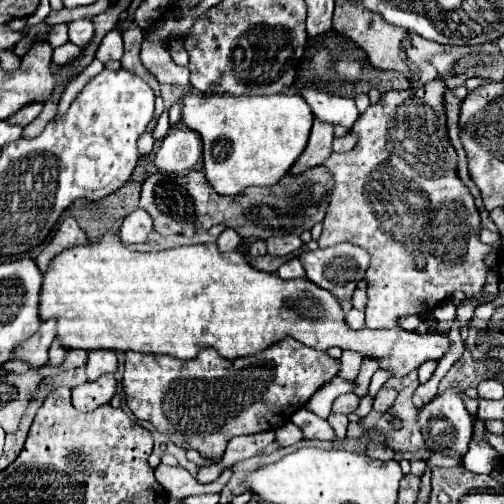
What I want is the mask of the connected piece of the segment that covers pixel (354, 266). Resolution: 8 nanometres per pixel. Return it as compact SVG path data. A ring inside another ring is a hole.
M351 243L303 251L299 259L307 271L307 279L337 297L351 297L369 265L369 253Z

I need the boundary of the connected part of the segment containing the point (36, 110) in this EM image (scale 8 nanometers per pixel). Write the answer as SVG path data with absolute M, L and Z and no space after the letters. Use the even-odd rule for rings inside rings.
M37 101L35 103L27 103L17 113L11 115L13 117L13 123L25 123L25 125L29 125L41 113L41 109L43 109L43 103L37 103Z

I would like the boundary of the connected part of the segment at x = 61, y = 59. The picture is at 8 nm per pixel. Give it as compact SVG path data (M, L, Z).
M65 43L65 45L57 47L57 49L53 49L53 61L55 61L55 63L61 63L61 65L71 63L71 61L77 59L79 55L81 55L81 47L77 47L77 45L73 45L73 43Z

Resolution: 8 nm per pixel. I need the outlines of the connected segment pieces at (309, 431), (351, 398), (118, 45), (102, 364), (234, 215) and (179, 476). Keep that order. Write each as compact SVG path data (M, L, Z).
M299 409L293 413L291 421L301 427L301 431L305 431L305 437L307 439L329 439L333 441L335 439L335 431L333 427L327 423L327 419L321 419L319 415L311 413L309 409Z
M355 393L341 395L341 397L337 397L335 403L333 403L333 411L341 411L341 413L345 413L345 415L355 413L355 409L359 407L359 401L361 401L361 399L359 399Z
M113 29L105 36L105 39L101 41L95 57L97 57L99 61L107 63L107 61L111 61L111 59L121 59L121 55L123 55L122 35L116 29Z
M107 349L89 351L89 357L87 357L89 381L101 377L103 373L115 373L115 369L117 369L117 357L113 351L107 351Z
M323 167L307 169L301 175L287 173L275 185L249 187L233 197L213 191L201 171L189 171L185 175L153 173L143 183L139 207L143 207L153 217L155 231L161 235L185 233L191 237L195 231L207 231L215 223L225 223L241 237L269 239L285 233L301 235L305 229L311 229L317 221L321 221L329 205L331 189L333 179L329 179L329 173Z
M159 465L155 469L155 477L157 481L167 489L167 493L171 497L177 499L185 499L189 495L199 495L199 493L220 493L229 481L232 475L232 469L226 469L220 477L213 483L201 485L193 479L193 475L183 469L181 465L169 467L169 465Z

